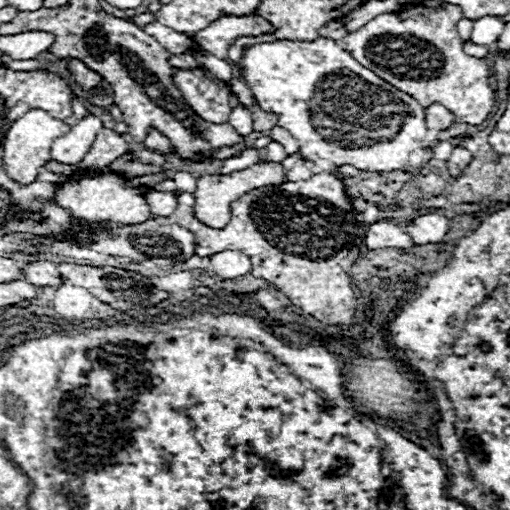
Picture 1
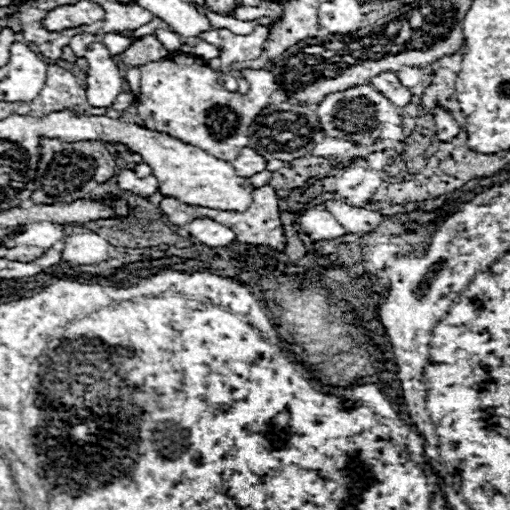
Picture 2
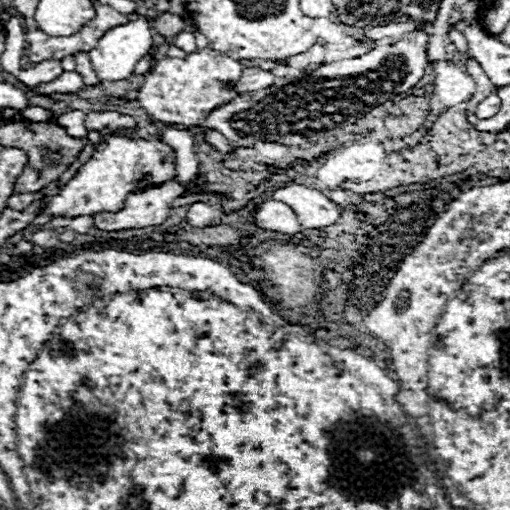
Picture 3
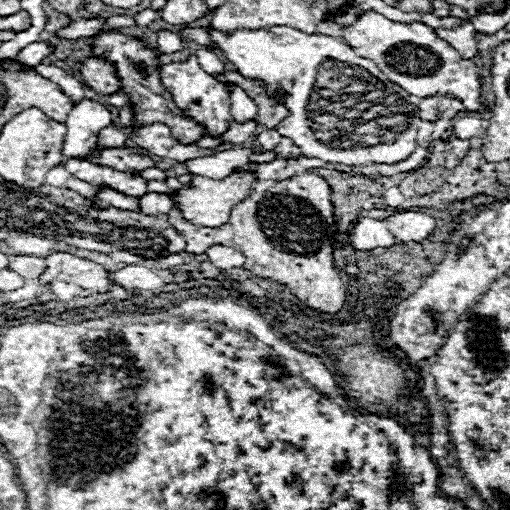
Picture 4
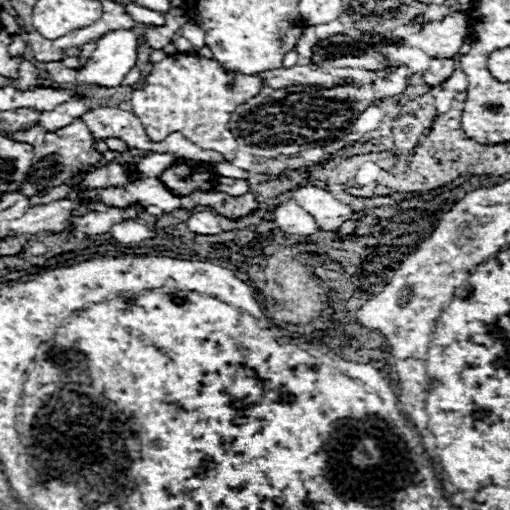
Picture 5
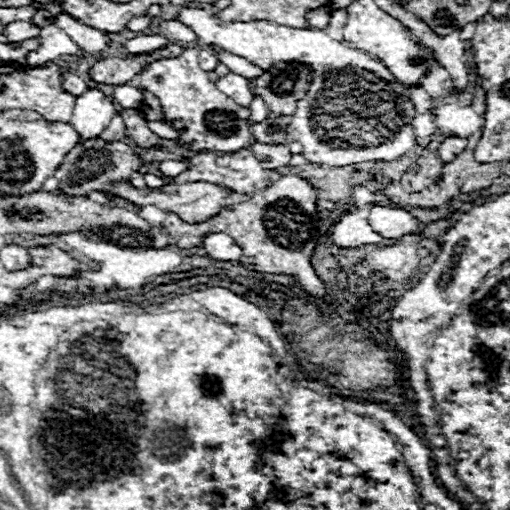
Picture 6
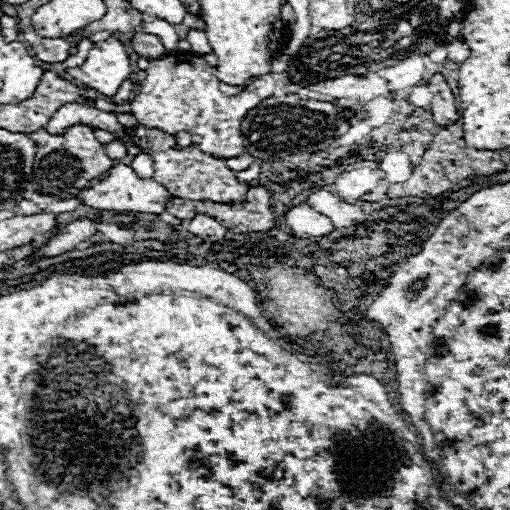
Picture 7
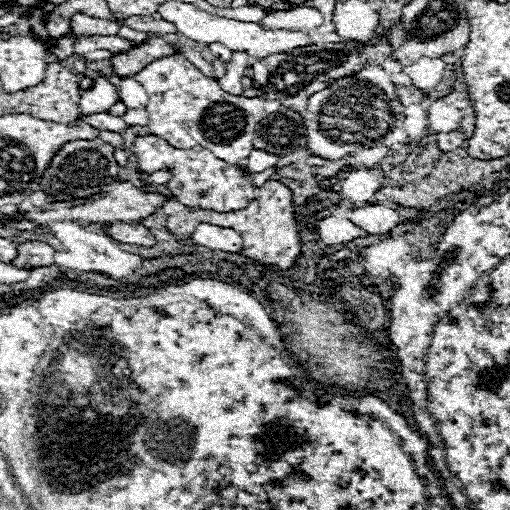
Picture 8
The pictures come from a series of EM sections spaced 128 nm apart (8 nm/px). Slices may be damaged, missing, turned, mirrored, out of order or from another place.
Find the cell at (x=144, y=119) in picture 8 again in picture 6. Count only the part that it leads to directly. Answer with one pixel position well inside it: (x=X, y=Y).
(x=165, y=132)

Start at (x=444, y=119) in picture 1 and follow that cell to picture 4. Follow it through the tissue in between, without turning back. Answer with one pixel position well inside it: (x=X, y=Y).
(x=429, y=110)

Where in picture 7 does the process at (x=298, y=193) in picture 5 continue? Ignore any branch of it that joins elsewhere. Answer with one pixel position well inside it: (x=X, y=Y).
(x=342, y=215)

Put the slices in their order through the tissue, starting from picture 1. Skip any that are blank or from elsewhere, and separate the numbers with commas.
1, 4, 6, 8, 2, 7, 5, 3

